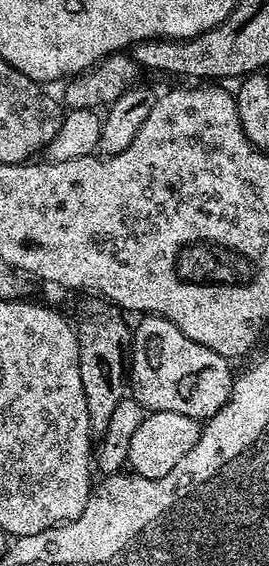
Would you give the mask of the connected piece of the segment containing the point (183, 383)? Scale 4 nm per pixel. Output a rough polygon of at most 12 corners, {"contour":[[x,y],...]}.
{"contour":[[143,315],[129,391],[148,412],[206,421],[232,364],[173,321]]}

